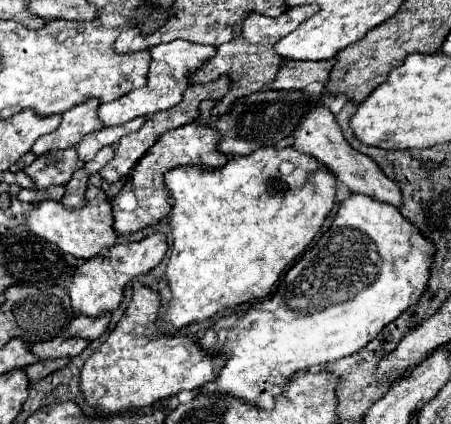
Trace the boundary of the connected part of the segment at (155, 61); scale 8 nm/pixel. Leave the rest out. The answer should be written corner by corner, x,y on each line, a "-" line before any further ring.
172,40
168,44
158,44
148,48
150,52
150,70
148,70
148,84
144,88
136,88
130,94
118,98
116,102
108,102
108,104
100,104
98,108
98,118
104,126
118,126
118,124
126,124
132,118
138,116
152,116
154,112
160,112
164,108
172,108
182,100
182,92
188,86
188,72
196,70
200,64
204,64
212,54
214,54
214,46
200,46
200,44
192,44
192,42
184,42
184,40

